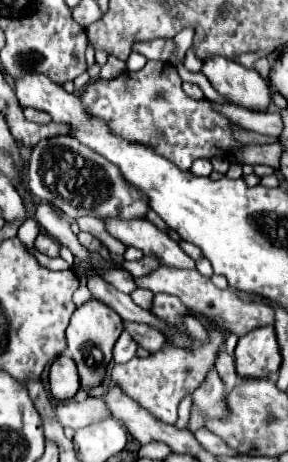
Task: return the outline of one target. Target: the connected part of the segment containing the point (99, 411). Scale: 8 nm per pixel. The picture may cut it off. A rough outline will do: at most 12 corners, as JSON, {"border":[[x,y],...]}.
{"border":[[101,397],[59,403],[57,419],[75,431],[111,417]]}

